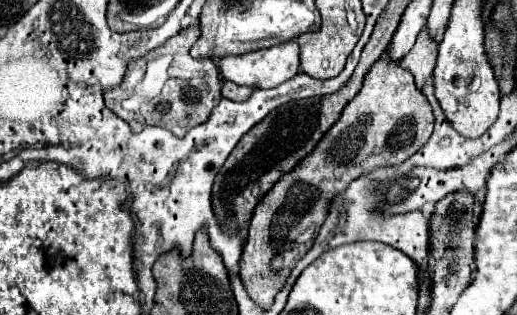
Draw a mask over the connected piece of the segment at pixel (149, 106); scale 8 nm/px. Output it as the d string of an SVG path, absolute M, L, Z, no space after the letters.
M191 26L181 30L179 34L171 36L163 46L155 48L151 52L151 60L161 56L161 54L171 54L171 62L167 68L167 82L161 88L161 94L143 102L141 112L145 118L145 126L159 126L167 128L175 136L183 138L193 126L205 122L211 114L211 110L219 104L221 100L221 80L219 80L219 70L211 58L191 58L189 48L193 42L199 38L199 26Z

